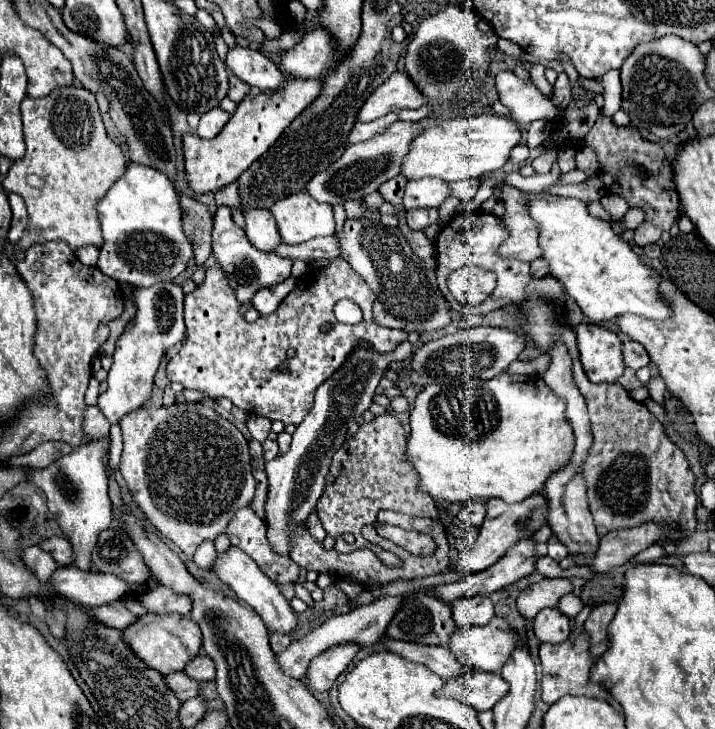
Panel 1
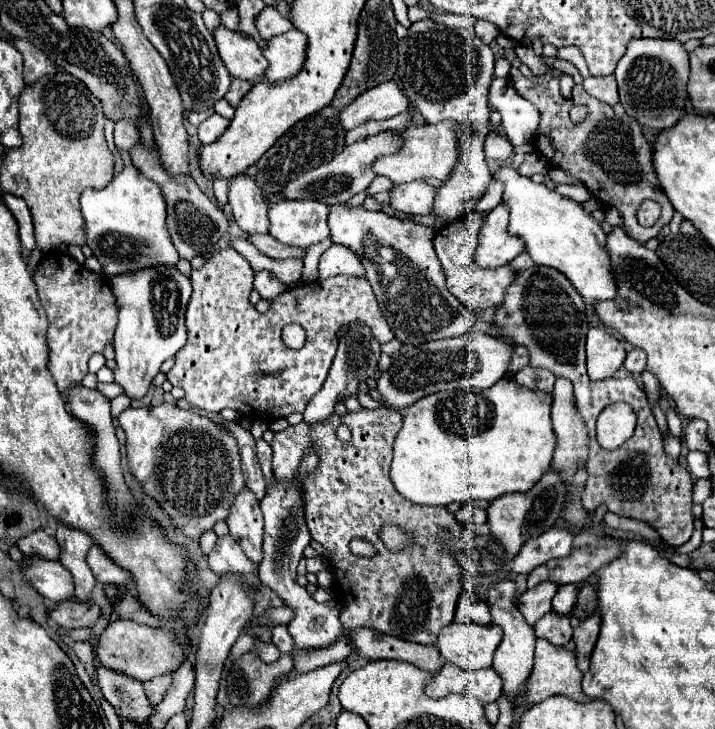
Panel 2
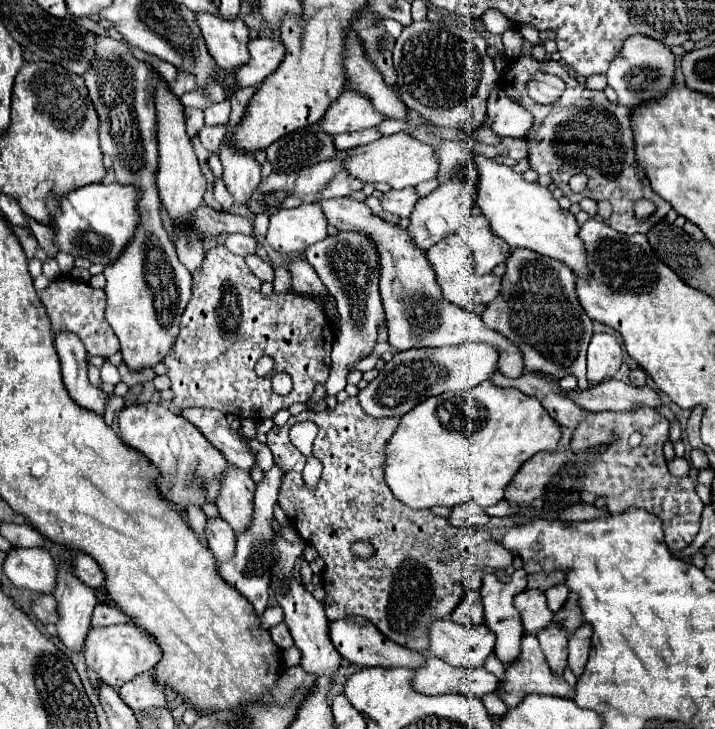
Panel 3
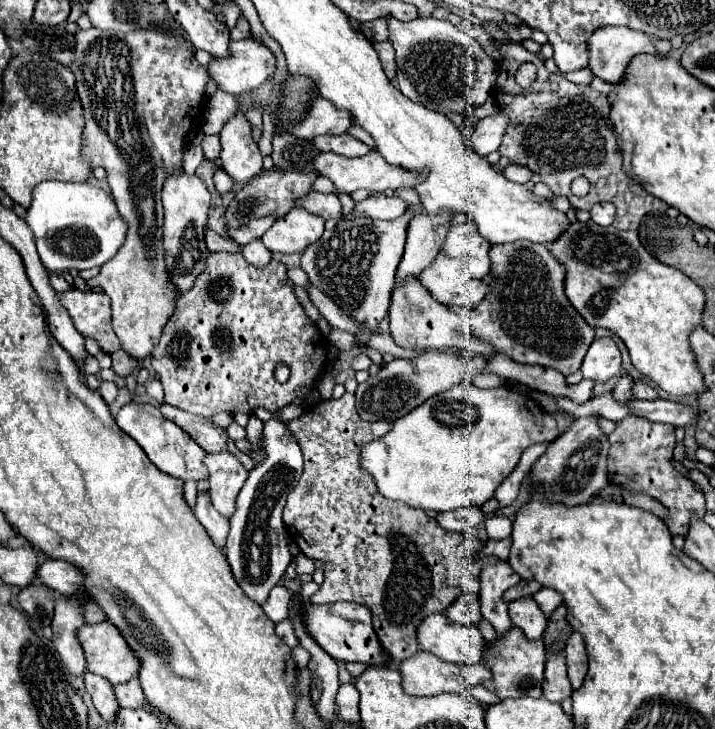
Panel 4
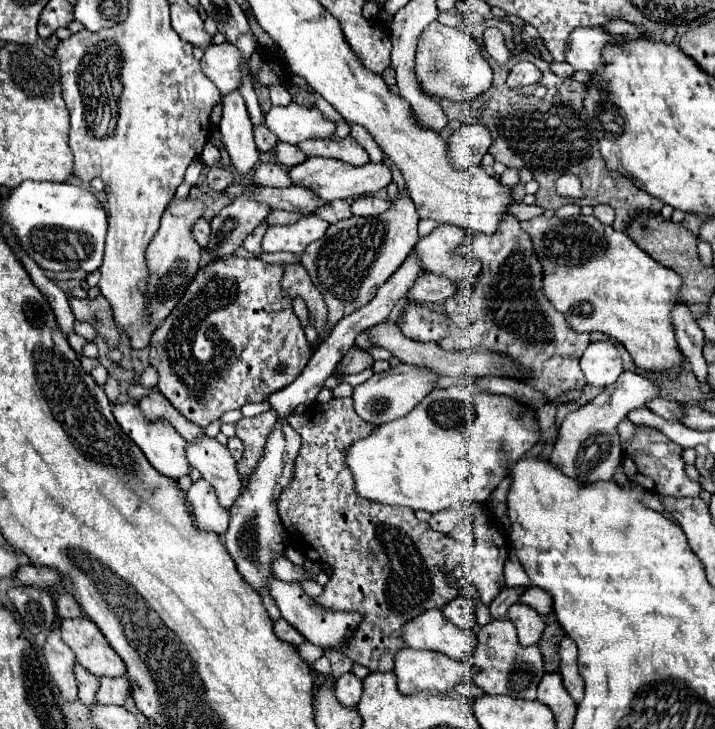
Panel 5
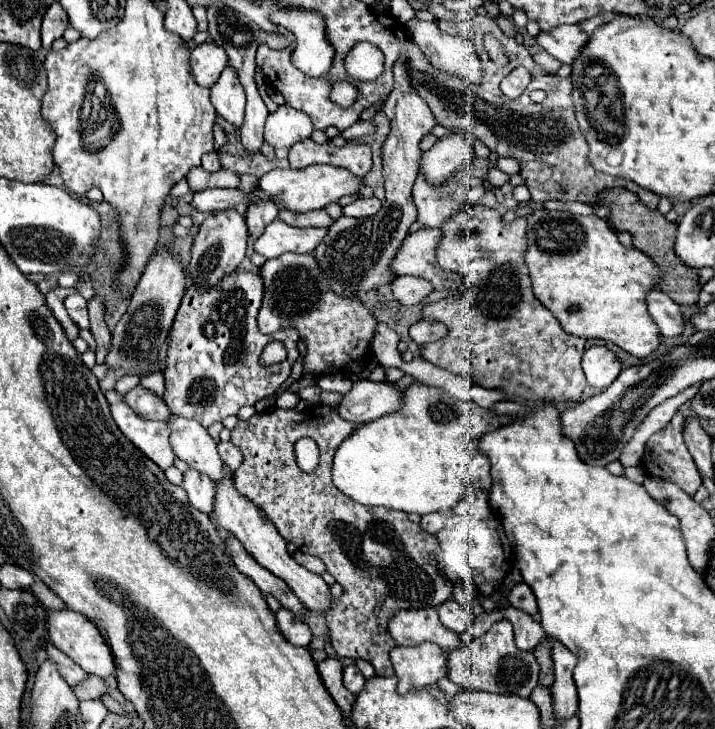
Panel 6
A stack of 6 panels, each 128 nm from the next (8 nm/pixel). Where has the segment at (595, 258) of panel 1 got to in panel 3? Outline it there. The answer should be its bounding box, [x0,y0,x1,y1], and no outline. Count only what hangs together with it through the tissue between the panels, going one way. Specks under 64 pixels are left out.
[474,156,592,278]

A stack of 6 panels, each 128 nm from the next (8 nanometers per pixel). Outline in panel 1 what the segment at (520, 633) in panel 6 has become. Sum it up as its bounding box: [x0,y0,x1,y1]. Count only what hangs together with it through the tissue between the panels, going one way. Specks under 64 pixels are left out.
[516,578,572,620]

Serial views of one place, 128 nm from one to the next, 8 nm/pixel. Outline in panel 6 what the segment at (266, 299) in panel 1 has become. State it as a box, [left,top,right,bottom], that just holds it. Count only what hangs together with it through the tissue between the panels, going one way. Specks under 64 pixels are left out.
[246,202,278,240]

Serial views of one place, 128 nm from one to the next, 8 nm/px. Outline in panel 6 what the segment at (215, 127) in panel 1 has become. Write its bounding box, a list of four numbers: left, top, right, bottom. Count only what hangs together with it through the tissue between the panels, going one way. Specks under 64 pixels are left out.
[202,152,222,172]

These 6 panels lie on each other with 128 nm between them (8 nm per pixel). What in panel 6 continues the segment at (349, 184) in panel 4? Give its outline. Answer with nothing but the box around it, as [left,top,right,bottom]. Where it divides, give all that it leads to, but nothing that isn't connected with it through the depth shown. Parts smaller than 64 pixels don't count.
[258,164,364,212]

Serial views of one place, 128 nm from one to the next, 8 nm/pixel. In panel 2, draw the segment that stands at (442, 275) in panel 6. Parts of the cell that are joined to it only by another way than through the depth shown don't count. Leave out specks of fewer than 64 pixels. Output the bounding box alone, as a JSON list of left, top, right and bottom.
[476,204,526,268]

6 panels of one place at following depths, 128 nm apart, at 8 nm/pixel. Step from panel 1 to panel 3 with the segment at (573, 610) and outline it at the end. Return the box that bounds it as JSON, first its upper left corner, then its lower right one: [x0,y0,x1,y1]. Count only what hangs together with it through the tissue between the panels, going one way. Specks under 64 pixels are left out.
[546,584,570,612]

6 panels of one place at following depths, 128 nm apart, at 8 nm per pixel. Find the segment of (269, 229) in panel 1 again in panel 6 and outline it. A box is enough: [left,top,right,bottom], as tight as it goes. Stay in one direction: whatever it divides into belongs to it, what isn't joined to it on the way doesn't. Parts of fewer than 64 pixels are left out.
[210,66,246,130]

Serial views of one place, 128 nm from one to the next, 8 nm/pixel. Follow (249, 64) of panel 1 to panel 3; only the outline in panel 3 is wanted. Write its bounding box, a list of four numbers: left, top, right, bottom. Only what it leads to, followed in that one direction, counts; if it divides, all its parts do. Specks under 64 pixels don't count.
[196,14,250,72]

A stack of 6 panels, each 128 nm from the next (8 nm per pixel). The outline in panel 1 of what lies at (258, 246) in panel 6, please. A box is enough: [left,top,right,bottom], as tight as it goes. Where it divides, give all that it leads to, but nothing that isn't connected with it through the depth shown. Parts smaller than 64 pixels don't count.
[272,190,334,244]

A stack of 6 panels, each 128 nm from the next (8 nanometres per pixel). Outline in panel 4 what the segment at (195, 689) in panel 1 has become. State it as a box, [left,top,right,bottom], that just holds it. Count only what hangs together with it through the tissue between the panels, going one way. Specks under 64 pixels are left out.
[114,678,146,708]

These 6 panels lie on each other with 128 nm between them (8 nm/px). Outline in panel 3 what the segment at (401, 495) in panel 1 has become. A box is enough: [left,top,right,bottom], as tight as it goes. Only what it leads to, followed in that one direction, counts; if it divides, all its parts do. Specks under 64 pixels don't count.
[278,398,514,652]

